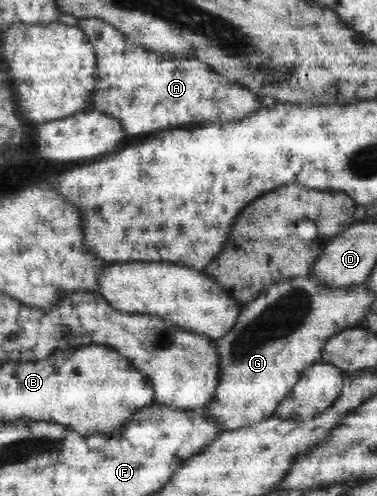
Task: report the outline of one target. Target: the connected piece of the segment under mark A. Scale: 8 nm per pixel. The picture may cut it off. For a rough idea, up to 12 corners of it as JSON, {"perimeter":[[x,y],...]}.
{"perimeter":[[111,23],[98,111],[128,135],[238,121],[266,106],[198,59],[162,59]]}

